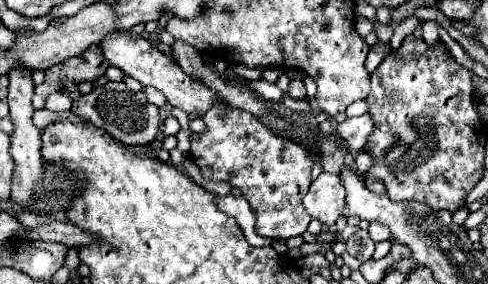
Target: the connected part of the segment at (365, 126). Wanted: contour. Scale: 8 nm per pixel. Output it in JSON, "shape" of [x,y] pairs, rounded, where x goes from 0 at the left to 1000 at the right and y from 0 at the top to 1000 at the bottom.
{"shape":[[[746,398],[742,412],[709,419],[705,433],[693,440],[697,482],[713,504],[715,525],[727,535],[746,525],[762,461],[766,461],[766,433],[754,398]]]}

